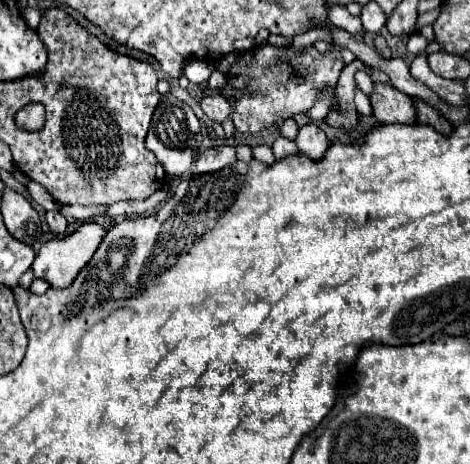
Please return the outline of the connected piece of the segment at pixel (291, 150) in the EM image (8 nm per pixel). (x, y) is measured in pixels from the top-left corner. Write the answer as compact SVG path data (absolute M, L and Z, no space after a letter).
M277 137L277 141L273 143L273 153L277 159L283 159L283 157L289 157L289 155L295 155L299 153L295 141L289 141L285 137Z

